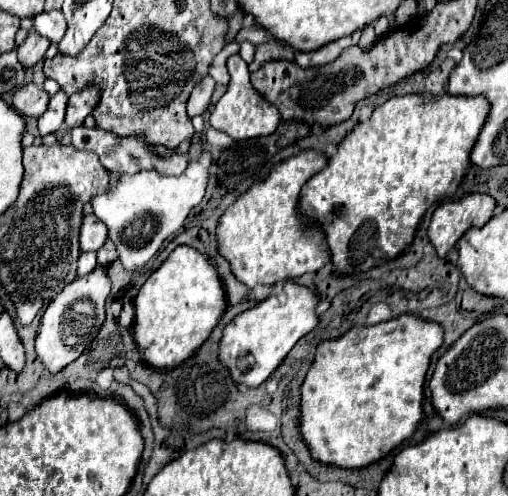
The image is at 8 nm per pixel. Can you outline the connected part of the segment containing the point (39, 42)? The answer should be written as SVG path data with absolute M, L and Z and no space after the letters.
M31 30L29 36L27 36L27 40L17 46L19 62L23 64L23 68L31 68L31 66L35 66L39 60L43 60L47 48L49 48L47 38L43 38L43 36L39 36L35 30Z

